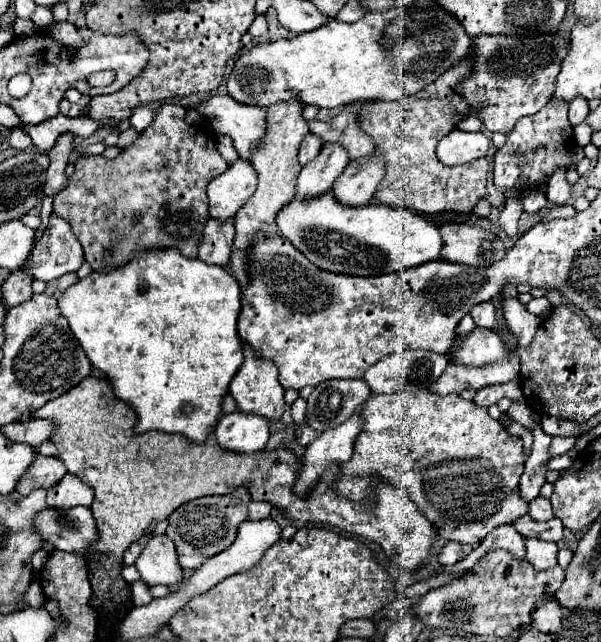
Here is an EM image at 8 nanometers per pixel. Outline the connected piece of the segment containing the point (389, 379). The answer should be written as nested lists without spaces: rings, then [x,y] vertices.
[[[407,349],[403,353],[391,353],[379,363],[371,365],[365,371],[365,381],[369,383],[373,393],[397,393],[401,389],[425,389],[429,387],[449,365],[445,355],[433,353],[433,351],[421,351],[421,349]]]

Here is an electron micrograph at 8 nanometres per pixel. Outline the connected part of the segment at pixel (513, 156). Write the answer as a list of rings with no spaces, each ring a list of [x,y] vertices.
[[[547,103],[537,115],[521,117],[513,131],[507,135],[507,143],[497,149],[495,165],[495,185],[505,191],[521,183],[525,189],[537,187],[549,179],[557,167],[569,163],[569,153],[573,147],[573,127],[567,119],[567,103]]]

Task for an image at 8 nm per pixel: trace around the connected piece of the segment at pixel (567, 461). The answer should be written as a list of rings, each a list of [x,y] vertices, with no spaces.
[[[569,452],[563,453],[563,455],[555,455],[551,461],[549,461],[549,465],[551,465],[551,469],[569,469],[573,465],[574,460],[577,458],[578,453]]]

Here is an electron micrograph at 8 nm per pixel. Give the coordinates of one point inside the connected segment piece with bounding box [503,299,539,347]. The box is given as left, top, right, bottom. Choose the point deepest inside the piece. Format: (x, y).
(521, 322)

